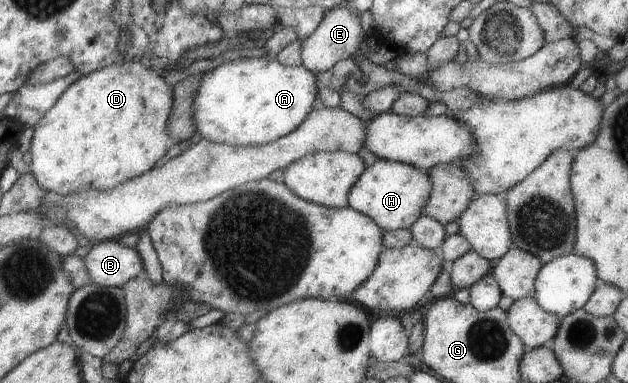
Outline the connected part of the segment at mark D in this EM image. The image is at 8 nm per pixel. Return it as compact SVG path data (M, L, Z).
M125 62L117 65L108 65L107 67L80 77L77 82L74 82L62 96L58 98L54 106L41 116L40 121L34 127L30 148L32 162L30 162L29 165L30 173L34 176L38 185L45 192L54 192L58 195L72 195L89 188L105 191L113 189L117 184L140 176L143 172L156 166L156 162L172 147L169 133L167 134L167 120L173 105L173 90L171 87L159 73L159 70L149 69L141 62Z

